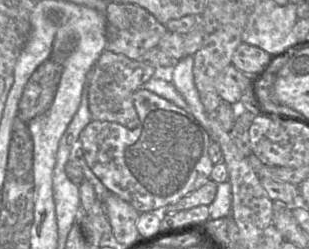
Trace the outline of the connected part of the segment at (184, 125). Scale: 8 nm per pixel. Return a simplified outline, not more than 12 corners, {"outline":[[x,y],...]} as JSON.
{"outline":[[140,88],[139,124],[79,135],[104,186],[140,214],[211,180],[198,120]]}

